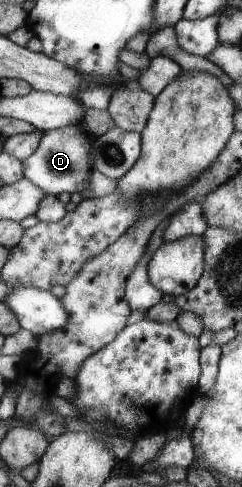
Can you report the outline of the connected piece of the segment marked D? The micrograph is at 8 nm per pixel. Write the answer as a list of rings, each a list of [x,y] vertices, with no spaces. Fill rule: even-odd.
[[[77,123],[68,124],[45,132],[39,148],[23,161],[25,177],[44,188],[48,194],[61,196],[67,193],[79,193],[89,179],[92,170],[90,155],[91,145]]]

